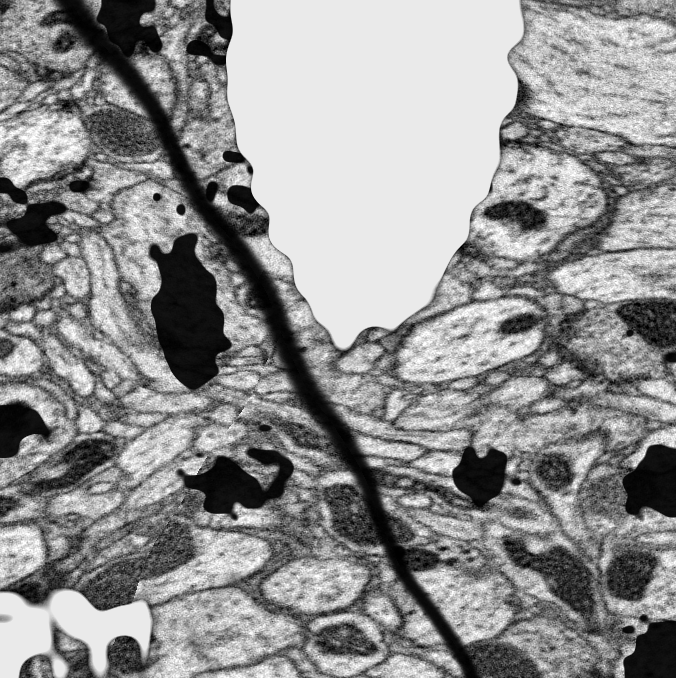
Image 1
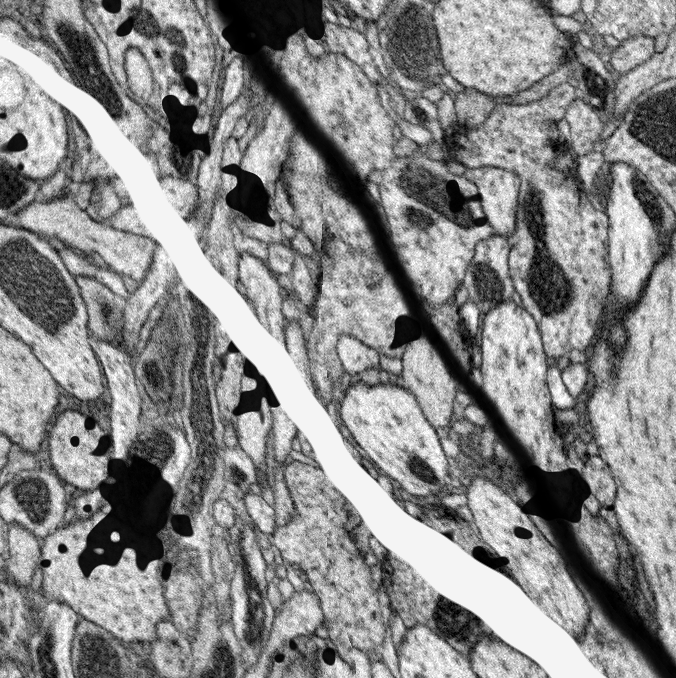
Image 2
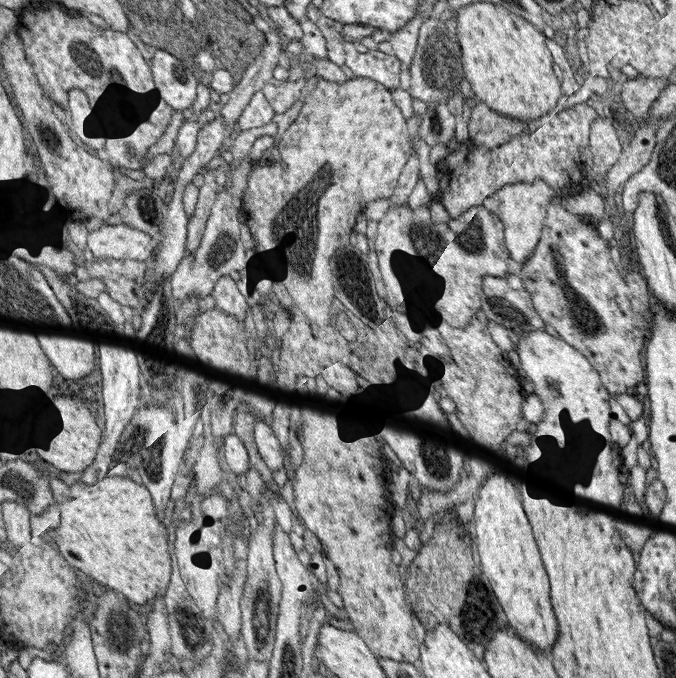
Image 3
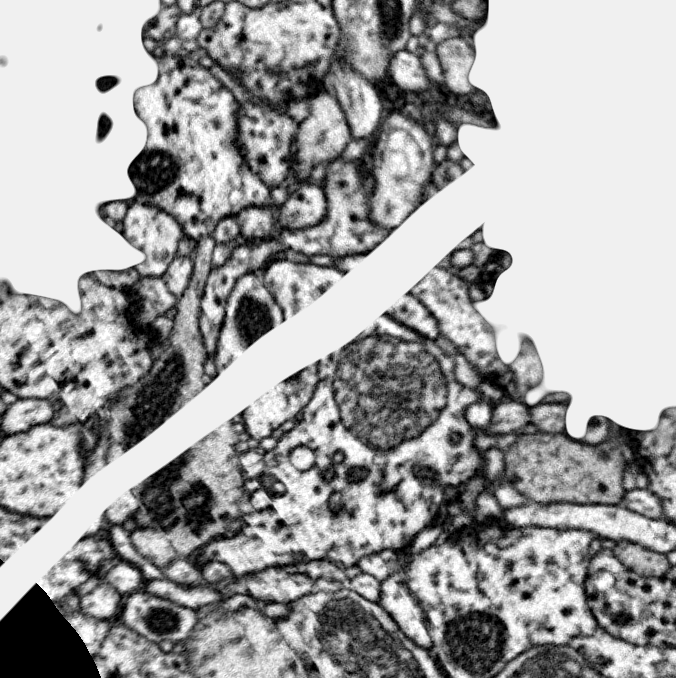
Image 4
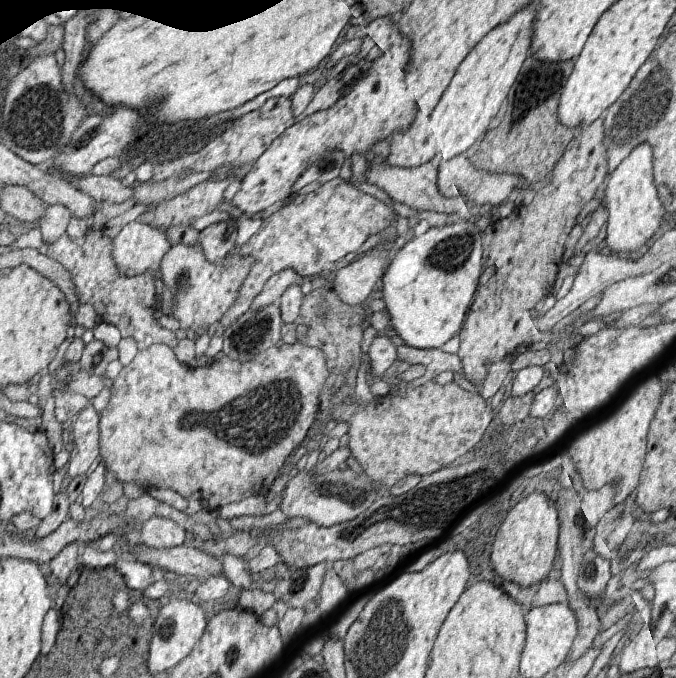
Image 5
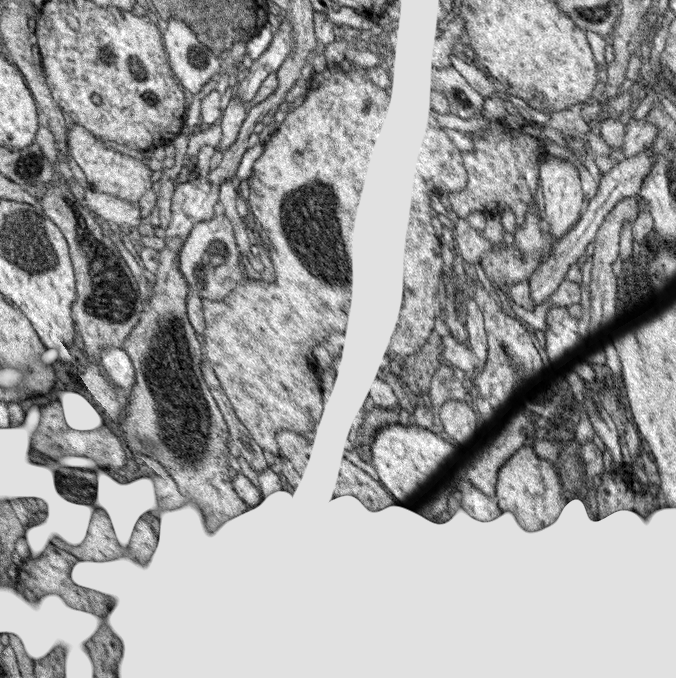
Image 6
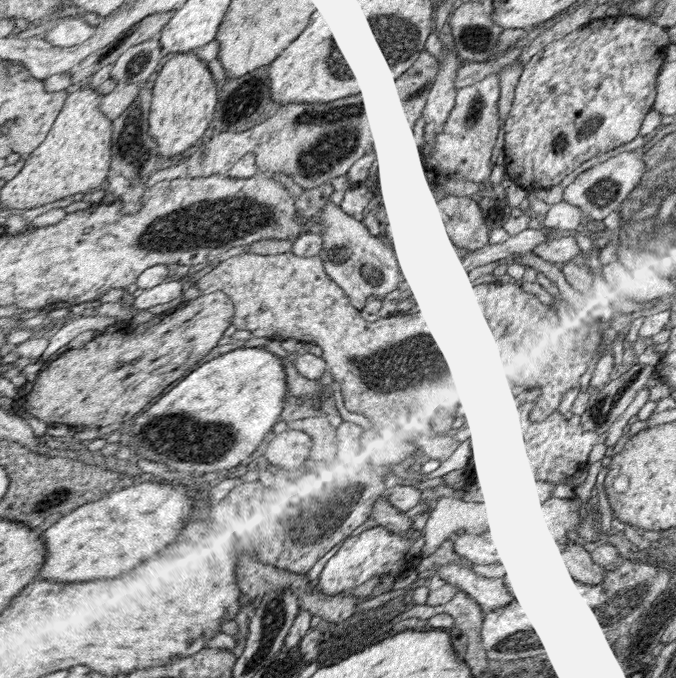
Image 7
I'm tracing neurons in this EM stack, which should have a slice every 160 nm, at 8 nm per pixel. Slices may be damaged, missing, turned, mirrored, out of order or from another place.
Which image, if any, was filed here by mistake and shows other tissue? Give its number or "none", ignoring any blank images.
4

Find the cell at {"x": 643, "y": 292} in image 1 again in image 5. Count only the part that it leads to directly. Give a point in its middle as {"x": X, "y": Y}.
{"x": 486, "y": 77}

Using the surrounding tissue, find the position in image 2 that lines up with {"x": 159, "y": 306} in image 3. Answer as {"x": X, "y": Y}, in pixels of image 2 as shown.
{"x": 179, "y": 300}

